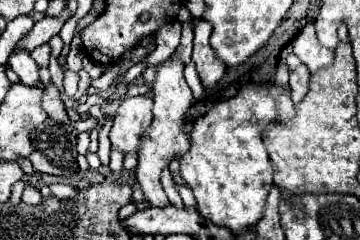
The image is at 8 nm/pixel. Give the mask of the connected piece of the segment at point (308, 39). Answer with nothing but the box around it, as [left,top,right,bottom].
[292,24,334,74]

